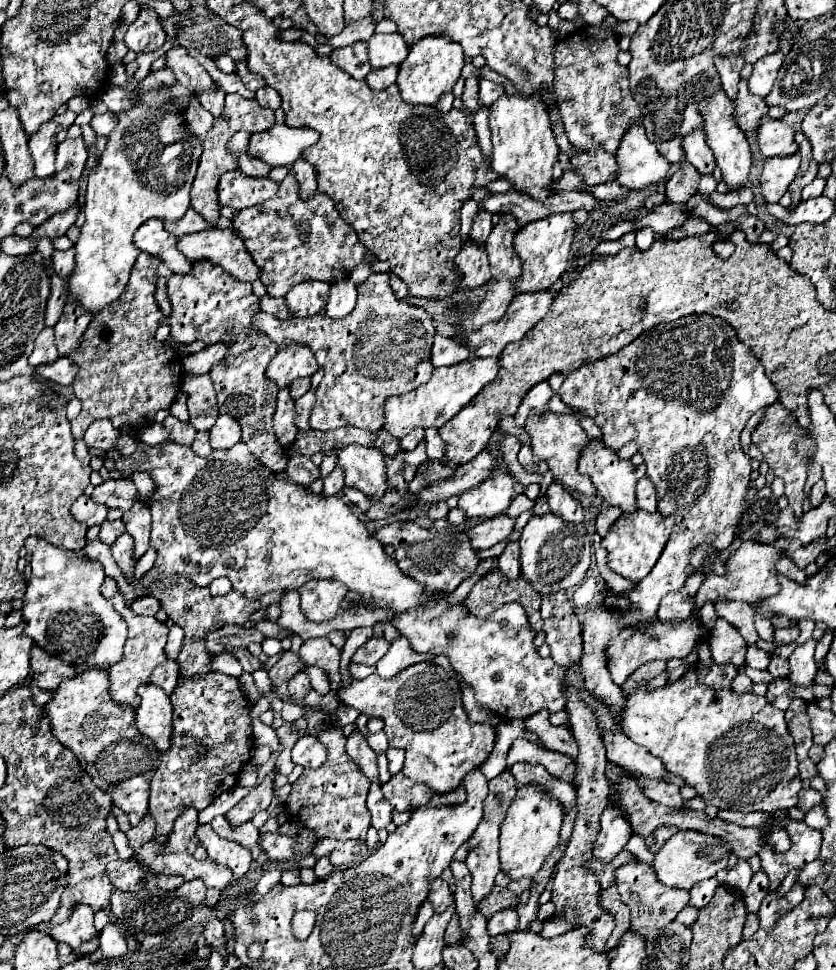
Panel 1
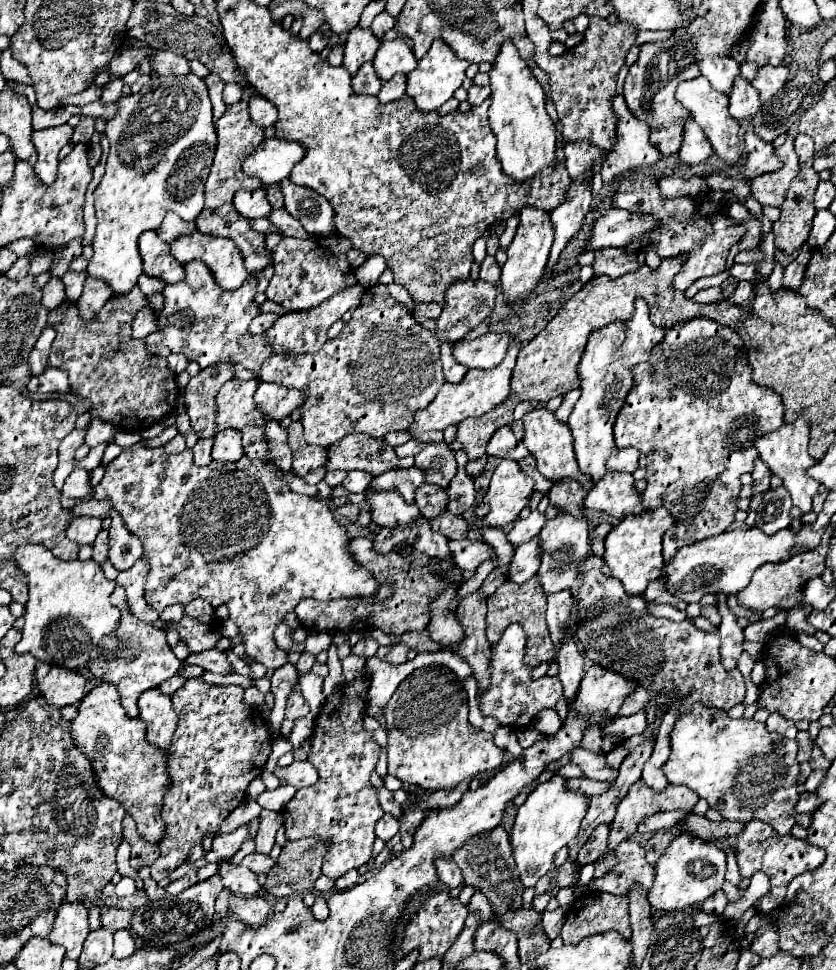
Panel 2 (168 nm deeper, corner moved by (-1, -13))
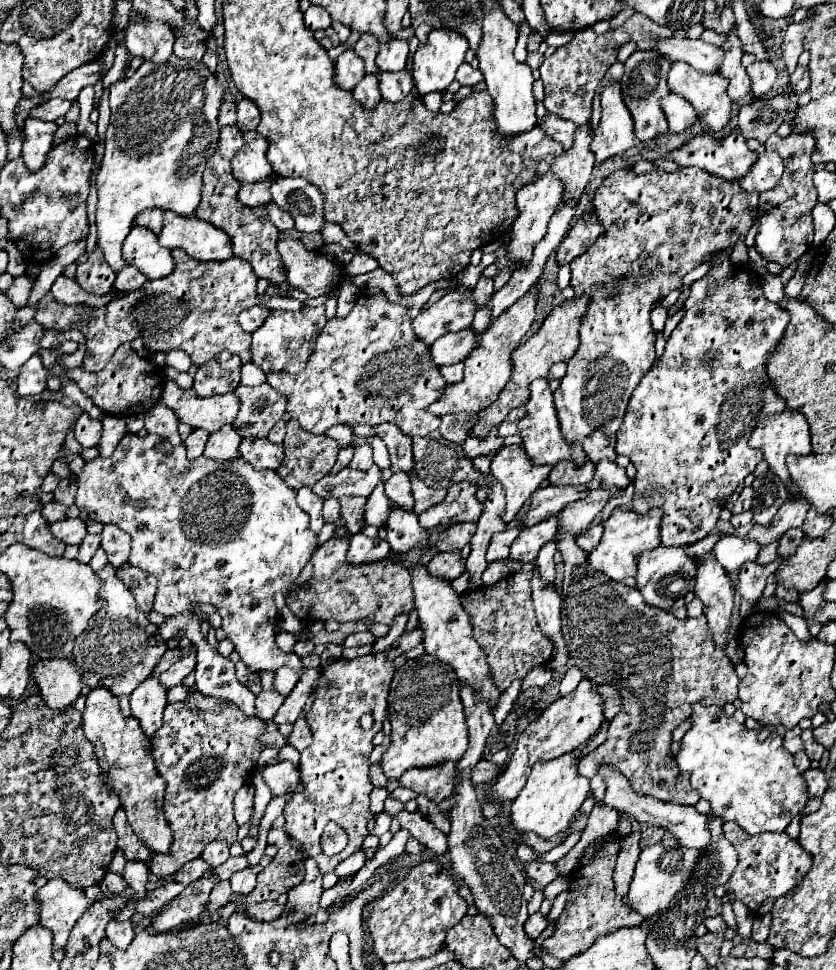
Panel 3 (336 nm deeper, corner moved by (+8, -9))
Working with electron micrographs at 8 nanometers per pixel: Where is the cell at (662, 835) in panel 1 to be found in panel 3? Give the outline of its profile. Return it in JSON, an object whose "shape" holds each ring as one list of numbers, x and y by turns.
{"shape":[[647,826,647,828,641,832,641,840,639,840,641,850,643,850,643,848,647,848,647,846,657,844,657,842,663,838,663,832,665,832,664,828]]}

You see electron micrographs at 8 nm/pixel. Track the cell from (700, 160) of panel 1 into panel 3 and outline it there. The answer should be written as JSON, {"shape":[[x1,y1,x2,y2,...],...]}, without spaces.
{"shape":[[669,94,663,98,663,112,673,134,681,134,697,122,695,110,691,110,689,102,685,98,679,98,677,94]]}

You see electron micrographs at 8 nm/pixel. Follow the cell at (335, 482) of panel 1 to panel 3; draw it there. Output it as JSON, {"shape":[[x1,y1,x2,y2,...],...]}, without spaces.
{"shape":[[363,444,363,446,355,446,355,454,353,460,349,464,349,468,357,468,357,470,367,470,373,464,373,454,371,454,371,446]]}

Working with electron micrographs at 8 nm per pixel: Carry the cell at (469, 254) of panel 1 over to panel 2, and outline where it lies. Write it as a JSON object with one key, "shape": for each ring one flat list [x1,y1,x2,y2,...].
{"shape":[[484,280,456,282,446,292,446,302,440,318,436,320,434,336,440,342,458,342,480,322,484,322,496,298,496,286]]}

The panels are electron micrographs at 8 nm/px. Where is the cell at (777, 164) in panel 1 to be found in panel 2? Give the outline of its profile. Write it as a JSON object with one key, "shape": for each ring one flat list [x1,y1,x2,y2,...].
{"shape":[[788,138,780,148,776,148,776,156,782,158,784,166,776,172,762,174,750,182,752,186,752,196,762,204,762,206,780,206,784,202,786,190,790,182,798,174,798,158,792,146,792,138]]}

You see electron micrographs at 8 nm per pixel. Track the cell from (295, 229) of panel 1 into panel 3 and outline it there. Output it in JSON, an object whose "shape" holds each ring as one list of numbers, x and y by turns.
{"shape":[[279,240,277,248,283,258,287,284,303,290,309,298,327,294,339,284,343,272,325,254,317,252,315,256,315,252,305,250,299,240]]}

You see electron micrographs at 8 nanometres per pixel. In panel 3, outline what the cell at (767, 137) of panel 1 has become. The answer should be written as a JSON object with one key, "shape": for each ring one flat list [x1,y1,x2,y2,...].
{"shape":[[733,128,733,130,727,132,727,136,721,136,721,138,719,136,717,138,715,136,705,136,703,138,703,134,699,134,695,138,691,138,683,148,671,152,669,160,677,162,679,166,703,168,703,170,707,170,707,172,711,172,715,176,725,178,725,180,741,180,747,174,747,170,751,170,751,166,759,160,759,156,757,156,757,152,749,150,747,140,741,134,741,130]]}

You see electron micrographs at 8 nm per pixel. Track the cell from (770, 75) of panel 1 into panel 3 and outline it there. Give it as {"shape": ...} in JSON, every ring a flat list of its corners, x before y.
{"shape":[[765,60,765,62,753,62,749,68,747,68,747,74,751,78,751,92,755,98,761,98,763,94,767,94,777,78,777,70,775,66]]}

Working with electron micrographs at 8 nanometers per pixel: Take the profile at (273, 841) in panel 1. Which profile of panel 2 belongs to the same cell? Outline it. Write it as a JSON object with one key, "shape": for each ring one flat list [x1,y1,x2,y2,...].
{"shape":[[254,852,254,854,250,854,250,856,246,856,244,860,242,860,242,864,246,864,252,872,256,872,256,874,268,874,268,870,274,866,274,860,270,858,270,856,266,856,266,854,258,854,258,852]]}

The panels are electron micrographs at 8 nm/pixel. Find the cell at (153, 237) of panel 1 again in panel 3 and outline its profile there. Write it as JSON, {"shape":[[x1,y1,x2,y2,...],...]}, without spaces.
{"shape":[[133,226,123,242,123,256,127,264,141,270,149,280,169,276,173,272,173,256,159,246,157,236,143,226]]}

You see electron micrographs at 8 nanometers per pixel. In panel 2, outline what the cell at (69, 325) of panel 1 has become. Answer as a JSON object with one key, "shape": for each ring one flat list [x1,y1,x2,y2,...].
{"shape":[[92,276,86,278,86,284,84,284,84,292,80,296,80,300,76,302,78,308,80,308,80,316,84,320,90,320,94,318,94,314,100,312,100,308,112,298,112,290,108,290,108,284,106,282,100,282]]}

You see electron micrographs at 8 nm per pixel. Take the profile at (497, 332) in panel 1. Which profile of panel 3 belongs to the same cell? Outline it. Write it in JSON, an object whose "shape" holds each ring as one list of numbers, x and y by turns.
{"shape":[[467,328,445,334,443,338,435,340,429,350,437,366,447,366,447,364,463,362,477,348,477,344,479,344,479,336,471,328]]}

